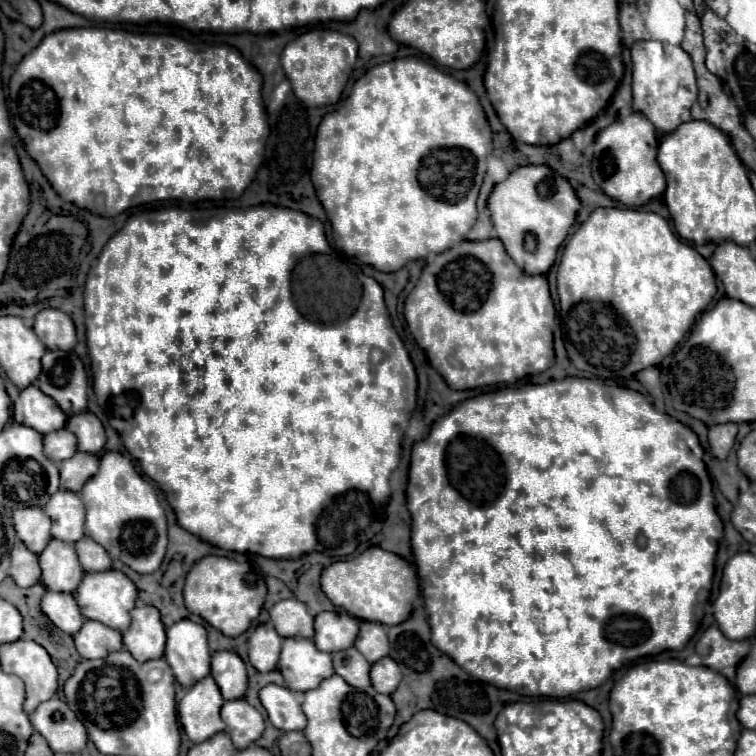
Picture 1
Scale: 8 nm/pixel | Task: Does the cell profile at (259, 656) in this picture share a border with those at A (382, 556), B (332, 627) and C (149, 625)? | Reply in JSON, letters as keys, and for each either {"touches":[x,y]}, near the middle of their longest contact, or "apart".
{"A":"apart","B":"apart","C":"apart"}

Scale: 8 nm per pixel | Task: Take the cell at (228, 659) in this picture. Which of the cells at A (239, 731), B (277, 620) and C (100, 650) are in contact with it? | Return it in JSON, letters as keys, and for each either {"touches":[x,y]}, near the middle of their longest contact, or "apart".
{"A":{"touches":[234,699]},"B":"apart","C":"apart"}

